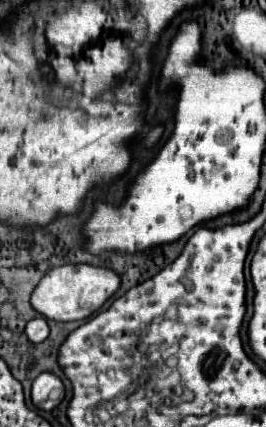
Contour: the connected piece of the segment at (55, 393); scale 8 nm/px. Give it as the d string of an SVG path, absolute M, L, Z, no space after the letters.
M43 371L37 375L37 379L33 381L33 389L31 389L31 399L35 407L43 411L51 411L63 401L63 397L65 397L65 385L55 373Z

